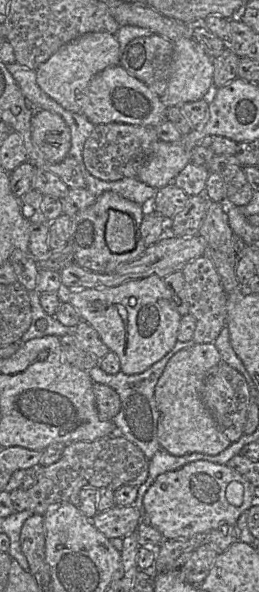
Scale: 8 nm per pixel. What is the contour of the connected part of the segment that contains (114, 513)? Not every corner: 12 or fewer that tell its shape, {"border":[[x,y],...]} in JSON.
{"border":[[114,506],[93,517],[108,539],[124,538],[143,521],[133,506]]}

